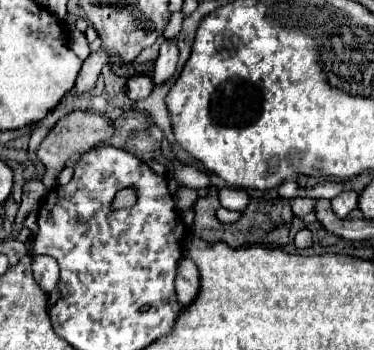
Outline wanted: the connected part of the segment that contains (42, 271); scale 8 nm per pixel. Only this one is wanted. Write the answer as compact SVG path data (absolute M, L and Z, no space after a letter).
M33 256L33 276L43 290L51 292L59 282L59 264L51 256Z

